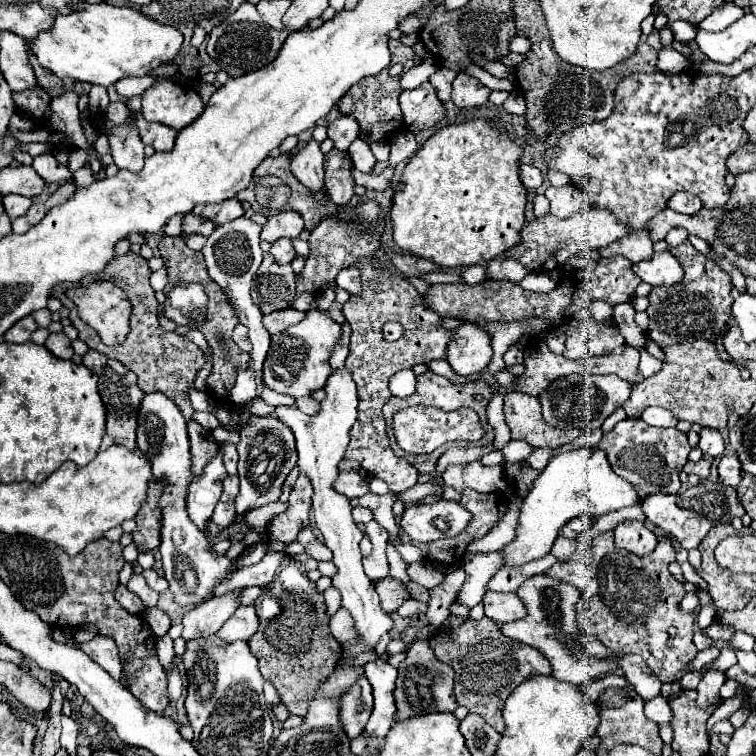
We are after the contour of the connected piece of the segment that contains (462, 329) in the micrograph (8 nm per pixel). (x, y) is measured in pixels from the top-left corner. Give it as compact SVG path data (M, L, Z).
M462 321L460 327L452 331L450 343L446 347L446 361L456 375L470 375L482 371L492 359L490 335L476 323Z

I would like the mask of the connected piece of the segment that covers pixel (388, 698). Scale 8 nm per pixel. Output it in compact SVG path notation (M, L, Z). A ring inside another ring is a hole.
M374 659L364 665L366 677L374 689L374 711L364 727L364 731L372 737L386 737L390 727L394 725L394 681L396 667L392 667L384 659Z

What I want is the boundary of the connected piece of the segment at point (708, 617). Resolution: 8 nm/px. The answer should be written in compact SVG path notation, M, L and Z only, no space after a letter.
M703 606L700 608L697 622L701 629L705 629L715 622L715 610L711 606Z

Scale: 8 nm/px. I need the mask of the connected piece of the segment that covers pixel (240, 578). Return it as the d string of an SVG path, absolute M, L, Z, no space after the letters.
M268 551L260 563L238 569L230 577L230 581L226 581L226 583L222 583L218 587L218 591L214 595L224 595L226 591L230 591L234 587L252 587L252 585L268 585L268 583L272 583L272 579L276 575L276 569L284 561L286 555L288 555L286 551L280 551L280 553Z

